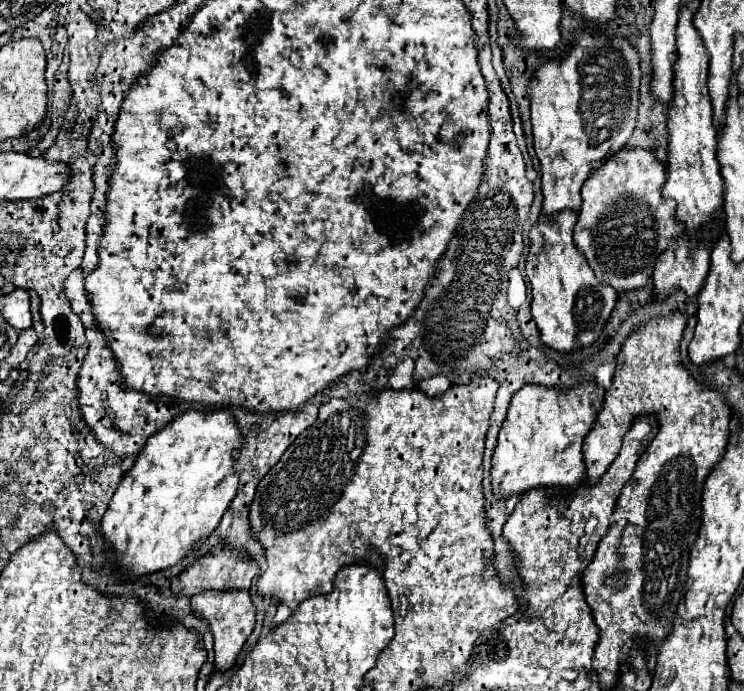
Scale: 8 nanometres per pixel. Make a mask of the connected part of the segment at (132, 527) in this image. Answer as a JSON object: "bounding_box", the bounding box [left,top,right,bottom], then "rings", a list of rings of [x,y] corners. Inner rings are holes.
{"bounding_box":[102,408,244,576],"rings":[[[218,408],[212,412],[192,410],[178,414],[168,426],[148,438],[134,466],[124,474],[102,518],[106,542],[112,544],[116,560],[122,566],[122,572],[118,572],[118,576],[142,576],[170,568],[184,560],[190,550],[200,546],[200,540],[206,538],[220,524],[224,512],[236,496],[238,472],[234,468],[234,452],[242,446],[244,438],[240,434],[240,428],[232,412],[226,408]]]}

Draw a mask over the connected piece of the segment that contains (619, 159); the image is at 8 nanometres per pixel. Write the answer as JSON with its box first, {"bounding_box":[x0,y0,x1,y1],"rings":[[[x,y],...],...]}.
{"bounding_box":[574,148,684,292],"rings":[[[622,148],[610,160],[606,160],[582,186],[582,206],[578,212],[578,222],[574,226],[574,242],[578,250],[586,256],[594,274],[616,292],[628,292],[644,286],[652,272],[658,256],[668,246],[668,242],[684,232],[682,222],[674,218],[674,202],[662,198],[660,190],[666,182],[666,166],[646,148]]]}

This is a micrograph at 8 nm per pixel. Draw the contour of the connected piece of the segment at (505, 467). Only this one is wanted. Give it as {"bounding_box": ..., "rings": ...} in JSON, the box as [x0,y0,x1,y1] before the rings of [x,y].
{"bounding_box":[492,382,604,496],"rings":[[[582,382],[574,388],[550,388],[544,384],[524,384],[510,402],[506,420],[498,432],[498,444],[492,456],[492,488],[498,496],[522,496],[530,488],[558,486],[568,488],[568,494],[584,480],[586,468],[582,453],[582,440],[590,432],[596,412],[602,408],[604,388],[596,382]]]}

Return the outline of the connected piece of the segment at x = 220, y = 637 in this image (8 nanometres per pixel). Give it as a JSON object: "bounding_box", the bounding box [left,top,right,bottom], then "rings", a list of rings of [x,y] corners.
{"bounding_box":[190,590,256,670],"rings":[[[204,590],[196,596],[190,598],[194,612],[208,620],[212,634],[214,634],[214,650],[216,650],[216,660],[214,666],[216,670],[230,670],[236,662],[238,652],[242,650],[246,638],[250,636],[254,628],[254,616],[256,616],[256,606],[250,600],[248,590]]]}

